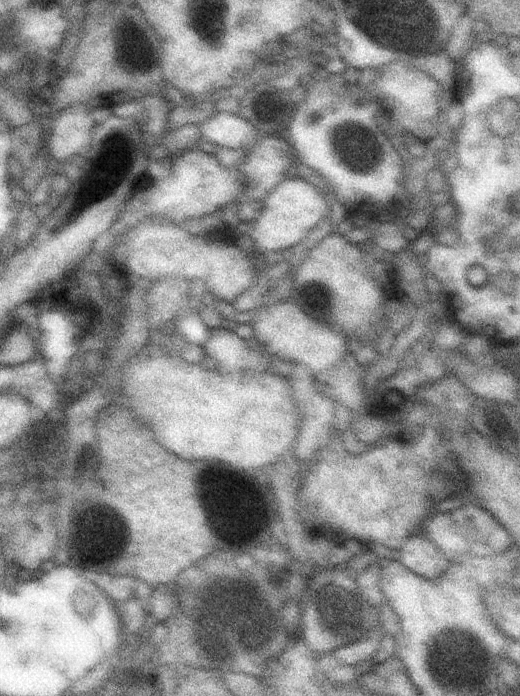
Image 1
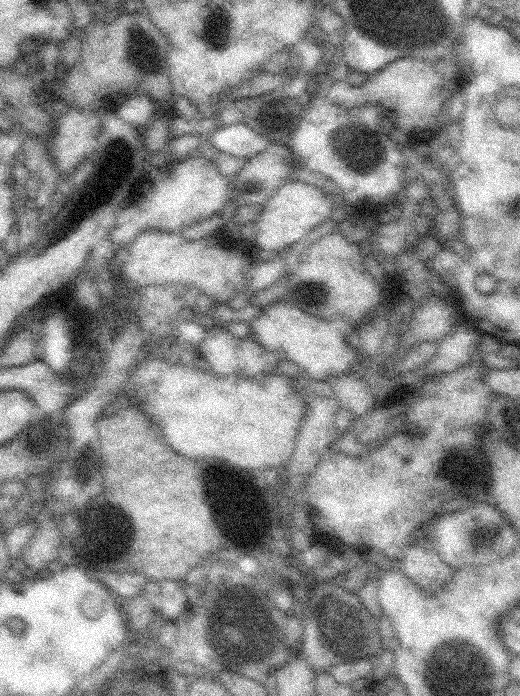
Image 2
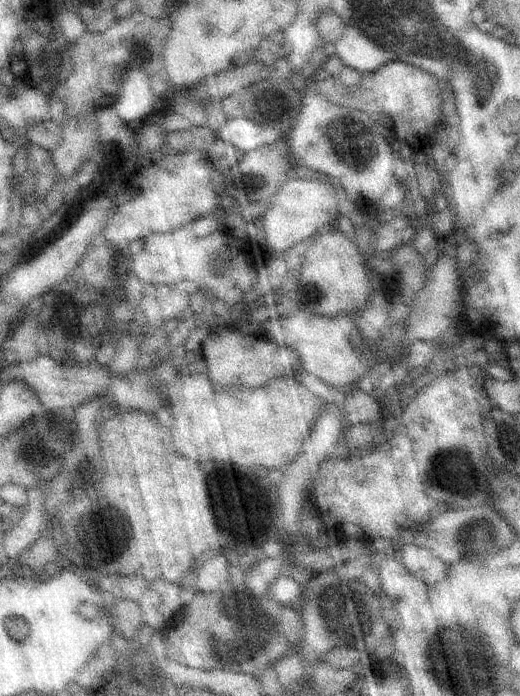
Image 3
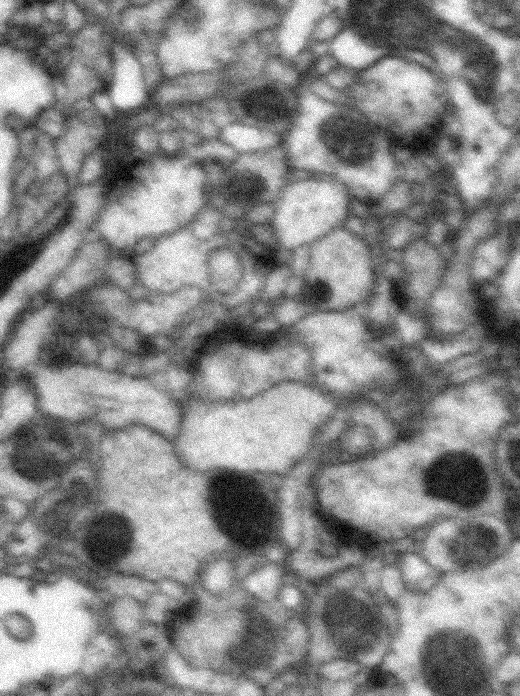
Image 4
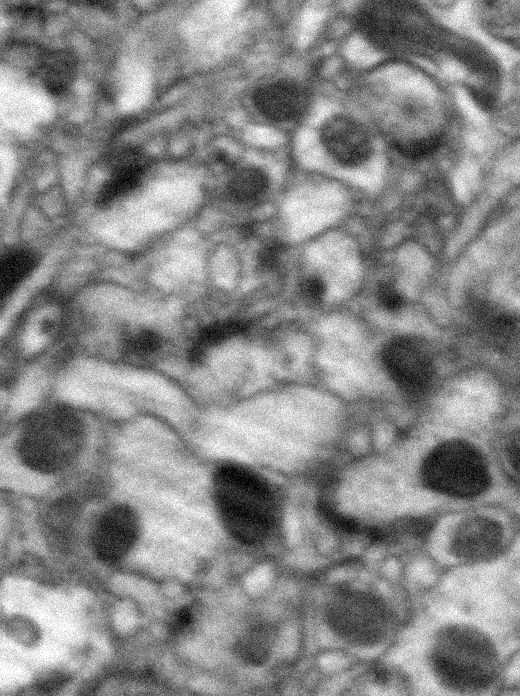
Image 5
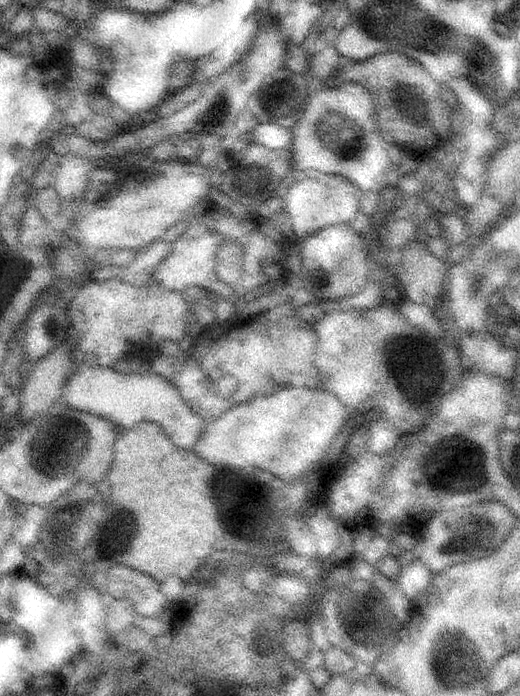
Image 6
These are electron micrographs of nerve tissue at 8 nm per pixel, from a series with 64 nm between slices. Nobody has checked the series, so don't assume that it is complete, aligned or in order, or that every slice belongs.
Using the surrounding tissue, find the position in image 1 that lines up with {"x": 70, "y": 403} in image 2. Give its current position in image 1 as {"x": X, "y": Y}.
{"x": 71, "y": 402}

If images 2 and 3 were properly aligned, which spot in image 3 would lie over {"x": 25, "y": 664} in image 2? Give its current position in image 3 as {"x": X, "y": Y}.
{"x": 19, "y": 664}

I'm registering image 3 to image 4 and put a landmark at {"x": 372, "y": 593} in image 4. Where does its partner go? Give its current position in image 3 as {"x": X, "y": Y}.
{"x": 373, "y": 585}

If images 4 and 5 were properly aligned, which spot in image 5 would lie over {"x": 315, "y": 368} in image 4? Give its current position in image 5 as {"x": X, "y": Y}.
{"x": 315, "y": 369}

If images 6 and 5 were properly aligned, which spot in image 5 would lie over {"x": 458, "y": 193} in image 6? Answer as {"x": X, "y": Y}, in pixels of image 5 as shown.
{"x": 453, "y": 191}

